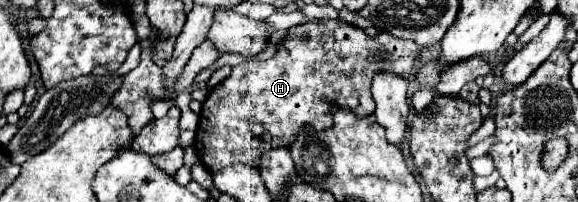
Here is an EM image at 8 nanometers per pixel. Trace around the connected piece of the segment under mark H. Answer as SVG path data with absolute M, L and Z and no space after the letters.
M315 19L291 27L279 41L277 53L271 59L251 59L247 63L235 65L231 75L209 93L199 115L195 143L199 161L211 173L229 167L231 163L251 163L251 167L259 169L259 155L263 155L263 151L271 151L275 147L291 147L305 125L311 125L315 131L331 127L331 103L353 111L359 119L367 117L365 107L373 109L371 89L367 89L371 87L373 73L379 69L403 67L407 75L411 71L411 65L415 65L417 61L417 53L419 47L411 41L399 41L385 33L381 33L379 39L373 41L365 35L363 29L339 19Z

